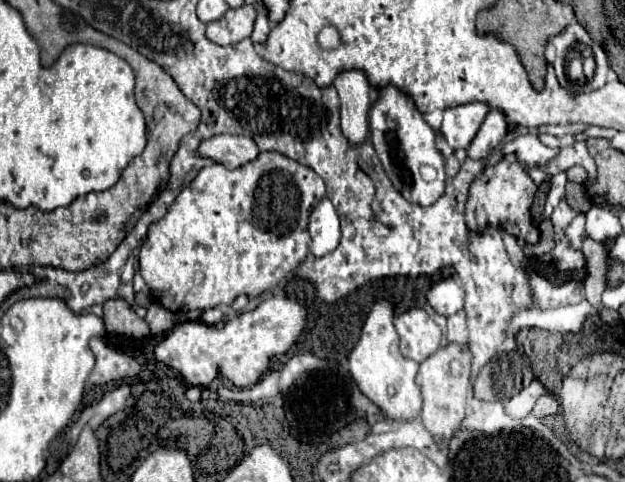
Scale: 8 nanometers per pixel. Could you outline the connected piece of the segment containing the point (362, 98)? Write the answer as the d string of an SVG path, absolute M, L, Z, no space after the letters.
M343 71L333 87L341 99L341 131L357 147L369 137L371 85L361 71Z

